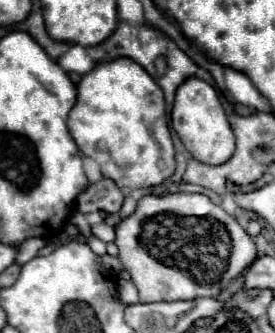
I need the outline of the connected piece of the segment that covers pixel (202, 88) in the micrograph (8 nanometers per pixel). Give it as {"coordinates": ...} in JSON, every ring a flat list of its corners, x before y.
{"coordinates":[[187,78,175,94,175,106,171,114,171,126,189,150,189,154,199,160,213,166,219,166,219,162,227,162,231,154,235,152,235,136,231,132,231,126,227,122,227,116,221,108,219,96,207,82,199,78]]}

